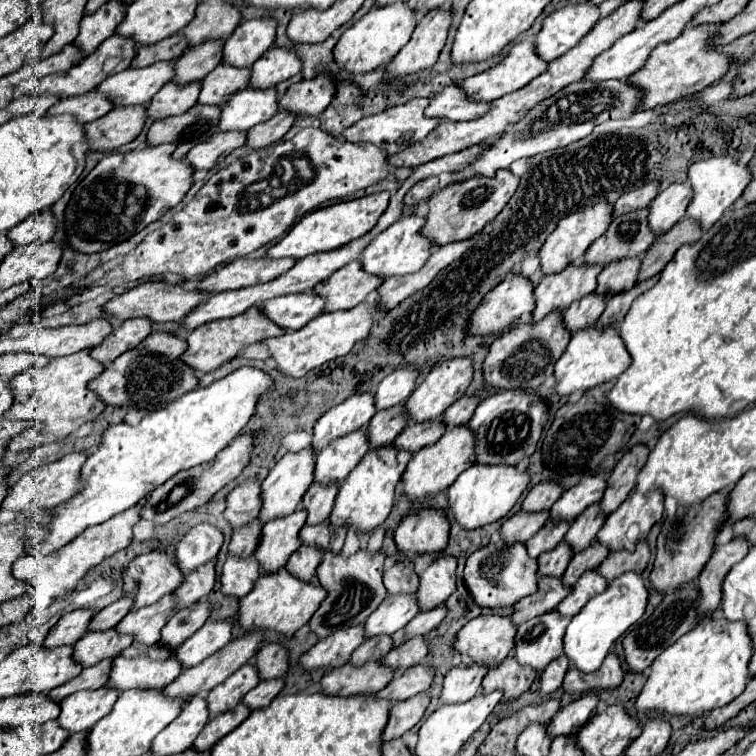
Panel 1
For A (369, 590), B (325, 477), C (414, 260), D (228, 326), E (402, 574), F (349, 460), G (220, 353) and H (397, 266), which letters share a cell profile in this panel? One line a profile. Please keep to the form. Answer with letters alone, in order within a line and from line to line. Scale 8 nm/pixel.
A
B F
C H
D G
E

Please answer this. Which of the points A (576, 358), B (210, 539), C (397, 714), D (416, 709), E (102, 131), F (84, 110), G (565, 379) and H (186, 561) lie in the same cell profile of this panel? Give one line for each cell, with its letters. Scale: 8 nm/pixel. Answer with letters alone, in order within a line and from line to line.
A G
B H
C D
E
F

